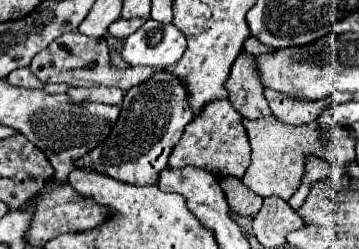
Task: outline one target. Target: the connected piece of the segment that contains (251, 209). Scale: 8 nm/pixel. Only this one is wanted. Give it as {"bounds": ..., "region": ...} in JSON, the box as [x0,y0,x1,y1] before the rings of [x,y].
{"bounds":[220,178,262,216],"region":[[[226,178],[226,180],[220,180],[220,186],[226,194],[226,200],[232,212],[240,216],[254,216],[262,208],[262,198],[250,192],[248,188],[244,188],[242,180]]]}

